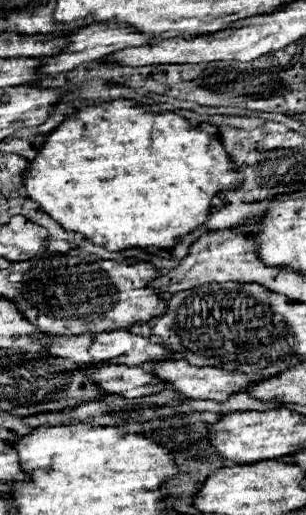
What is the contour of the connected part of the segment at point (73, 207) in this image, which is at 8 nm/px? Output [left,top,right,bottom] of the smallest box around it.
[25,99,243,251]

